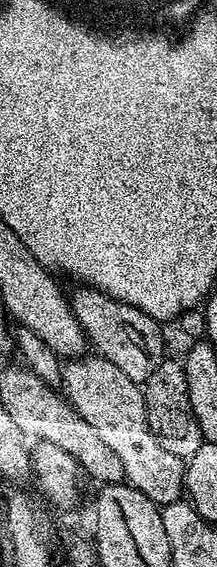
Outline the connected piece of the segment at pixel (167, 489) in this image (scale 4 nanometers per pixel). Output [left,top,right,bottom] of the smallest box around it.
[60,355,185,503]

